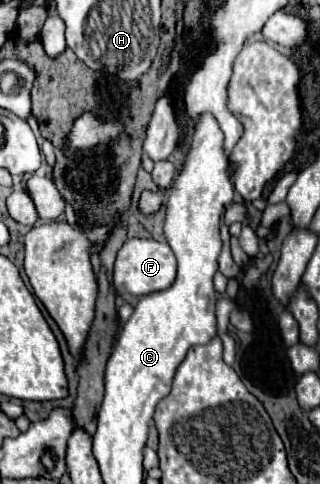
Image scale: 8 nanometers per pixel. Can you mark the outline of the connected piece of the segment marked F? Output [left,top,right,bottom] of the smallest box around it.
[113,238,177,296]

